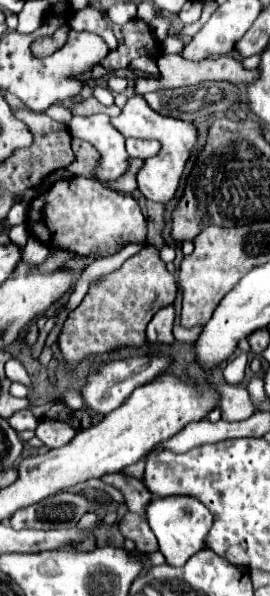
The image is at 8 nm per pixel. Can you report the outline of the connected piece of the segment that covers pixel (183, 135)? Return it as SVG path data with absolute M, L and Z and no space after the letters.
M130 96L126 106L122 108L120 116L112 118L110 124L124 136L124 138L138 138L138 140L158 140L162 144L162 150L154 156L148 158L138 174L138 188L140 192L154 202L168 202L170 198L174 198L182 170L186 166L186 160L190 156L190 150L196 142L196 128L194 124L188 122L180 122L180 120L172 120L172 118L164 118L158 116L156 112L152 112L152 108L148 108L148 104L144 104L142 96Z

